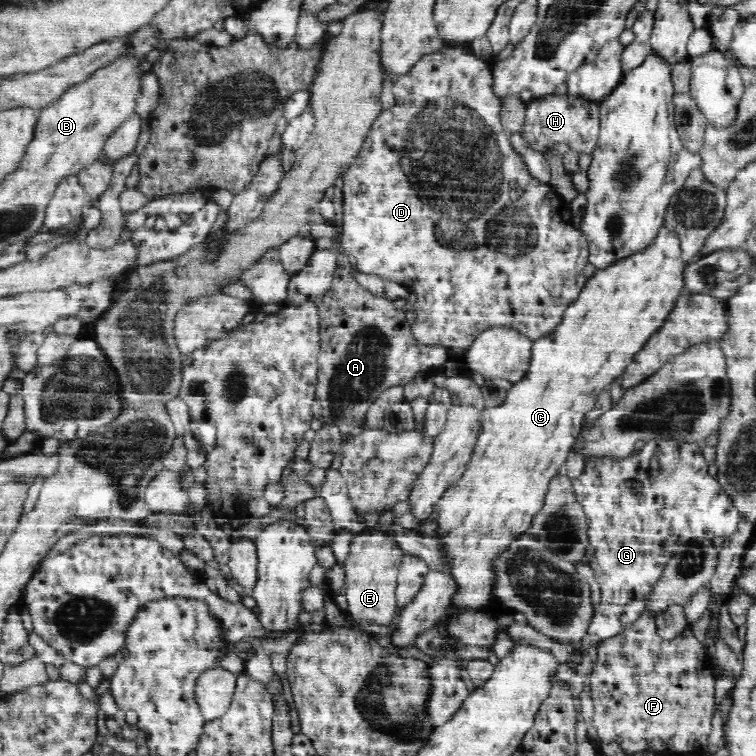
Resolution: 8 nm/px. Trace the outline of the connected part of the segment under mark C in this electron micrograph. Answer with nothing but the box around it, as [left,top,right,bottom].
[438,219,687,611]

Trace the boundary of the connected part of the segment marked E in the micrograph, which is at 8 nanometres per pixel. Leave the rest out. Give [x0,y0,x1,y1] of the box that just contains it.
[344,529,405,624]

